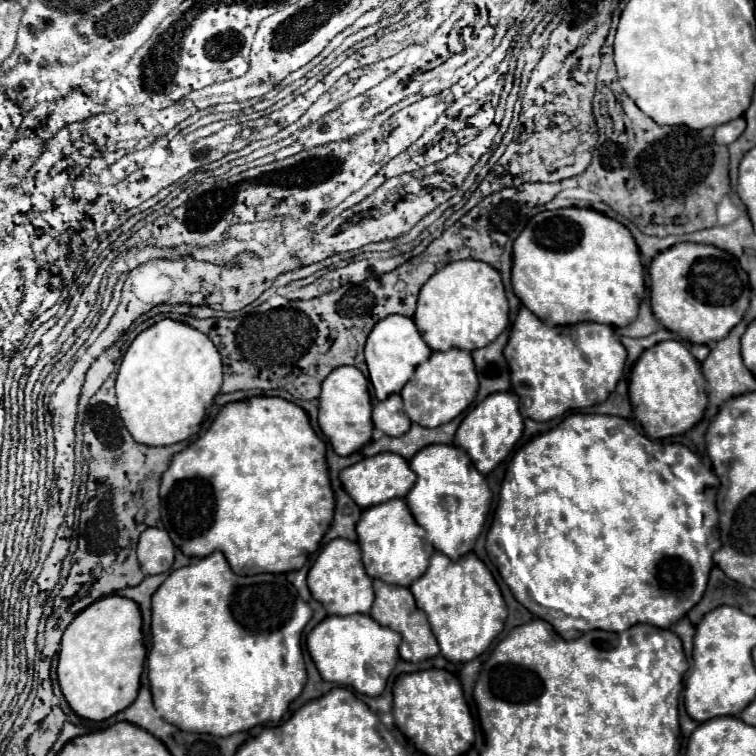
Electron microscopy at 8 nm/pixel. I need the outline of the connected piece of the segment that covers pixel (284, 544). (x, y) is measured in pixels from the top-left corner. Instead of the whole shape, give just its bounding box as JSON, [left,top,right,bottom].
[161,396,335,576]

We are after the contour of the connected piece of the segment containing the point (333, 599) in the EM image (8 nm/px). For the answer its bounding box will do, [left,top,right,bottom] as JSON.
[307,538,373,614]

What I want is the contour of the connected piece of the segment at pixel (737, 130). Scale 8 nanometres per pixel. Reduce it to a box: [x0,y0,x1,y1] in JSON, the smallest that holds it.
[715,118,745,146]

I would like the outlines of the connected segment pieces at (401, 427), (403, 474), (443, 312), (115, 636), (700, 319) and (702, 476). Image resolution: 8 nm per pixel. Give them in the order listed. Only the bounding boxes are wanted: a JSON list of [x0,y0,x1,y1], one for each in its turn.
[[373,394,411,436],[341,452,417,508],[413,260,509,352],[57,596,145,722],[651,242,749,344],[486,414,721,640]]

